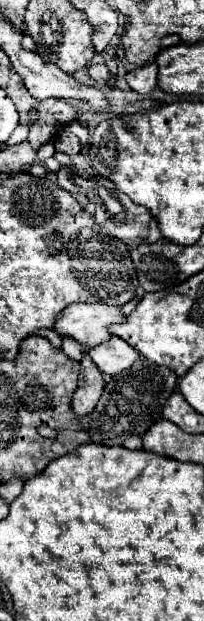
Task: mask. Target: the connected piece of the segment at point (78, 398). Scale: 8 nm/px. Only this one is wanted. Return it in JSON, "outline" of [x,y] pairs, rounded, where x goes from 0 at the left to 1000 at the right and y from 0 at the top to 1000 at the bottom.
{"outline":[[[417,568],[417,578],[397,581],[397,601],[387,601],[387,623],[358,636],[358,646],[348,646],[348,659],[368,662],[377,671],[407,671],[407,668],[436,668],[495,633],[505,633],[505,604],[495,597],[466,591],[466,585],[436,578],[436,572]]]}

